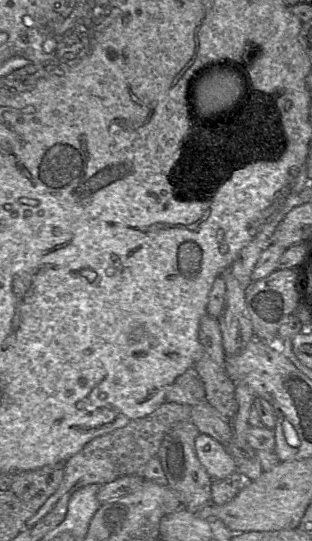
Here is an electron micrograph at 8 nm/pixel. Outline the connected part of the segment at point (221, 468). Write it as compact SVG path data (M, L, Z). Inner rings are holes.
M200 433L196 437L195 451L212 480L225 479L237 471L235 462L225 446L206 434Z

